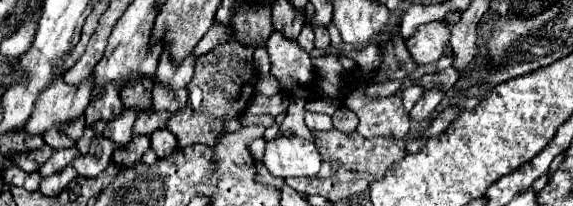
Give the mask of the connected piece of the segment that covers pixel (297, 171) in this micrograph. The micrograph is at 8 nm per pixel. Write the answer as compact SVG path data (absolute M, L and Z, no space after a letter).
M276 136L274 140L266 142L264 166L278 178L314 176L322 166L322 156L314 142L298 136Z

